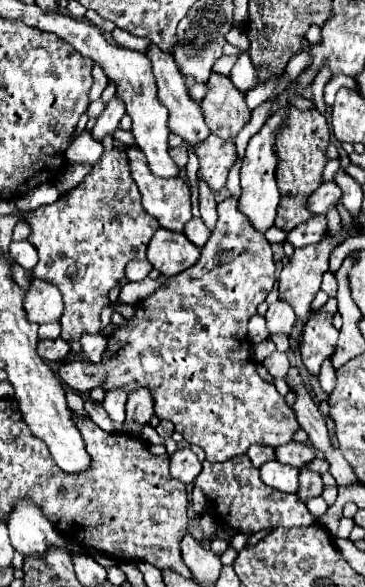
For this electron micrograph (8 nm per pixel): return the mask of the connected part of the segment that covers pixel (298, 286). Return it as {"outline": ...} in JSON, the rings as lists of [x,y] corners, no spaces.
{"outline":[[[342,229],[340,235],[332,235],[330,231],[326,231],[324,235],[324,241],[320,241],[318,245],[308,245],[308,247],[302,247],[302,249],[296,249],[290,263],[284,265],[282,273],[280,273],[280,279],[278,279],[278,291],[280,291],[280,299],[290,303],[290,307],[294,309],[296,317],[298,319],[308,319],[310,315],[310,303],[312,299],[316,297],[318,289],[320,289],[320,279],[322,279],[322,273],[328,269],[328,255],[330,251],[348,237],[348,231]]]}

